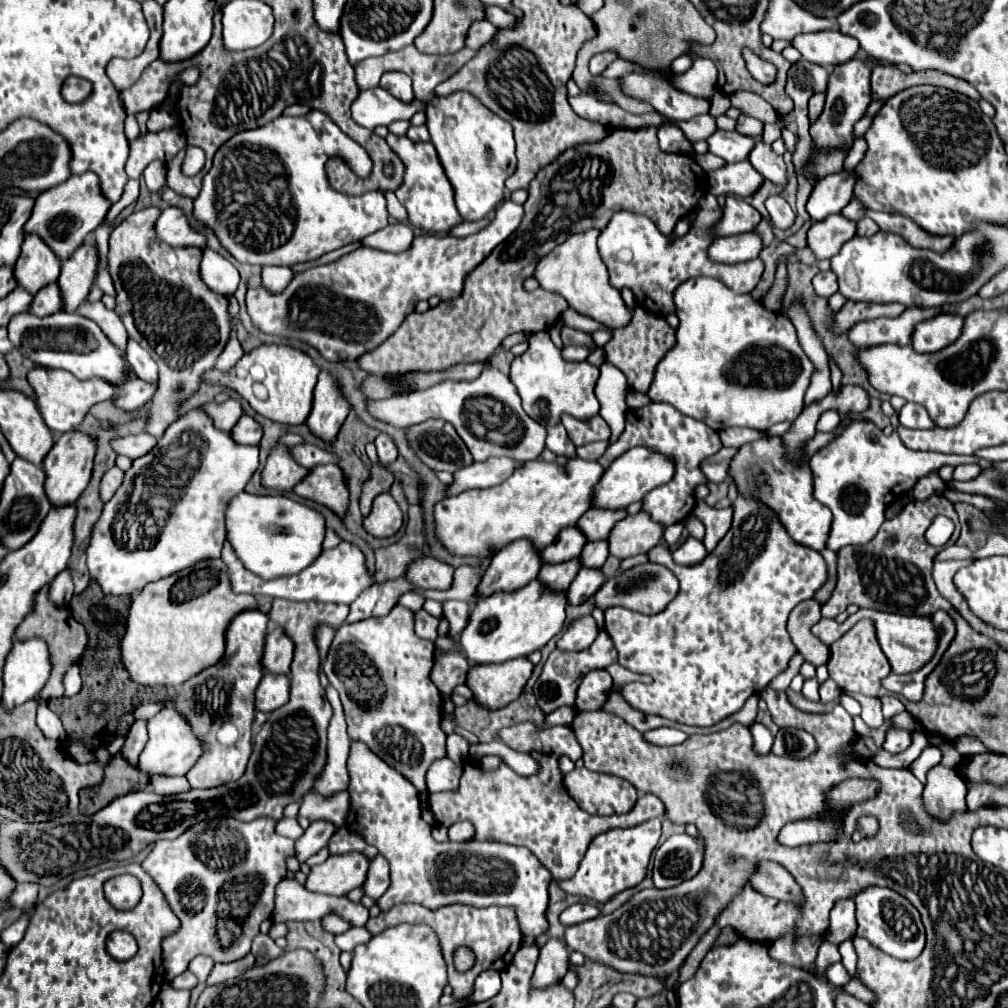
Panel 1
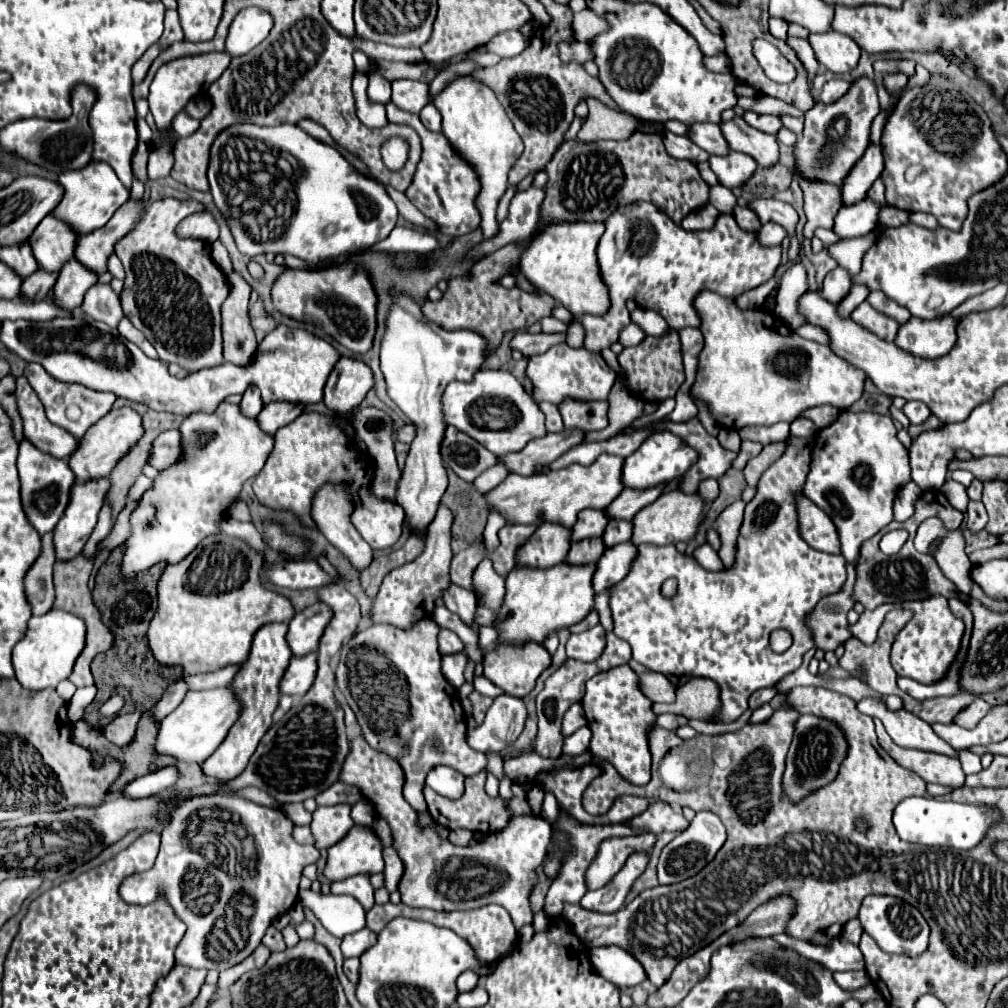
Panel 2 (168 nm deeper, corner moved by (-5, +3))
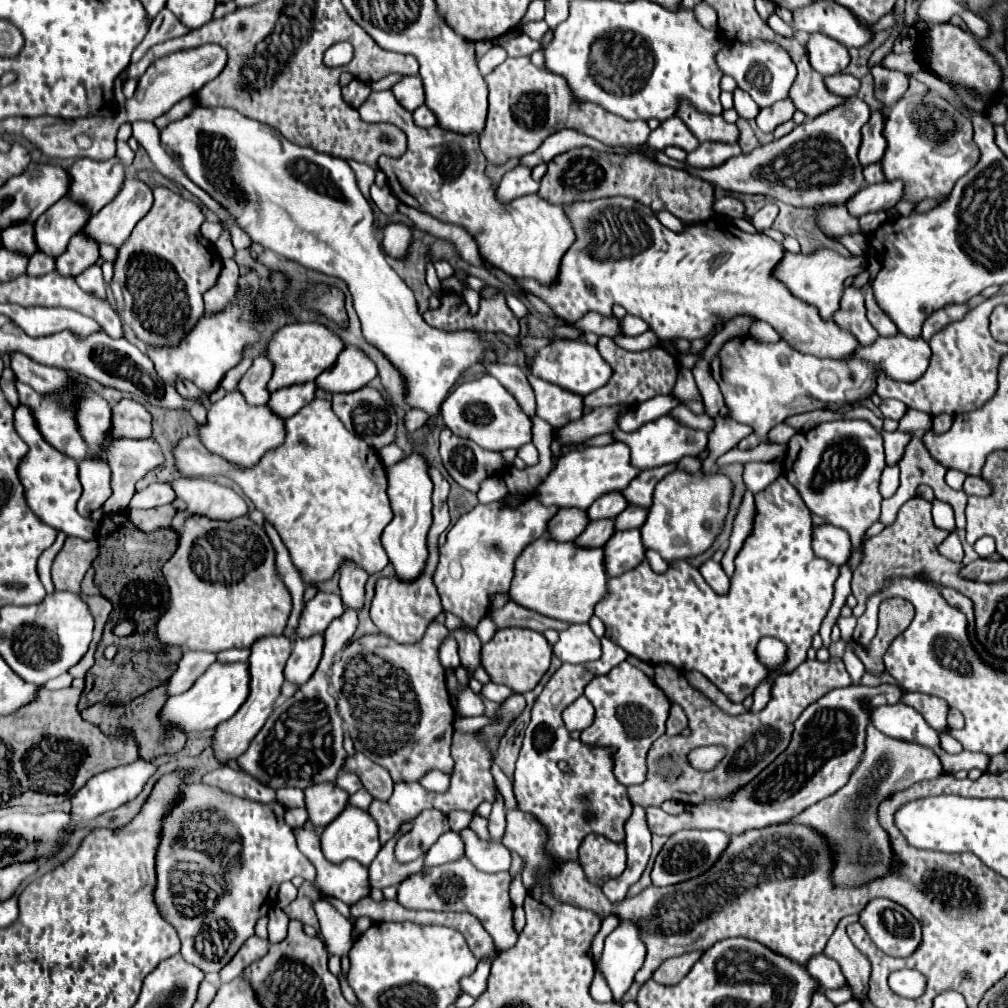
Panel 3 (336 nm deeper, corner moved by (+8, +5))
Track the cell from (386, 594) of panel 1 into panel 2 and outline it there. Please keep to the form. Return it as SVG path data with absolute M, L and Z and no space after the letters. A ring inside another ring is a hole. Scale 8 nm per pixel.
M440 504L438 514L434 522L428 526L428 538L426 538L426 548L424 552L410 564L404 564L390 574L386 574L382 588L376 596L376 602L372 602L372 622L376 624L392 624L402 630L410 630L416 622L422 618L430 618L436 600L442 598L444 590L450 586L450 560L452 560L452 550L450 550L450 530L454 524L454 514L446 504Z

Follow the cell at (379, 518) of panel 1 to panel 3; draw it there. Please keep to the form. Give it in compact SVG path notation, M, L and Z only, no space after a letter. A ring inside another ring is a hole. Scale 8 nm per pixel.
M313 400L311 404L303 406L295 416L287 418L287 420L285 420L285 442L283 442L281 446L277 446L277 448L265 452L265 456L263 456L253 468L249 468L249 470L233 468L233 466L227 464L223 458L219 458L219 456L207 452L205 446L203 446L203 444L199 442L199 438L195 438L195 436L183 436L183 438L175 444L173 456L175 456L175 468L179 470L181 476L203 476L203 478L211 478L211 476L219 476L219 474L221 474L221 476L229 476L231 480L235 480L235 482L241 486L243 494L255 504L255 508L257 508L259 512L263 512L265 520L275 526L275 530L279 532L281 540L285 542L285 546L287 546L287 550L289 550L289 554L291 554L291 560L293 560L295 568L303 574L303 582L317 586L319 582L329 580L329 578L333 576L333 572L337 572L337 568L339 568L339 564L341 564L343 560L353 560L355 564L359 564L361 568L365 568L367 574L381 572L381 570L389 564L387 554L385 554L385 548L383 548L383 544L381 544L381 532L383 532L383 528L391 522L393 512L391 512L389 498L387 498L387 492L385 492L385 488L387 488L387 478L385 478L383 464L381 464L381 460L377 458L377 452L375 452L373 448L369 448L367 444L363 444L363 440L361 440L359 436L351 434L351 432L341 424L341 420L339 420L339 418L335 416L335 412L331 410L331 402L329 402L329 400Z

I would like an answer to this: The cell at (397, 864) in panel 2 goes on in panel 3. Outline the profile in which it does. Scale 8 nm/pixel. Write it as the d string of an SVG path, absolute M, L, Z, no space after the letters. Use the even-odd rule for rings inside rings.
M437 810L421 812L417 816L417 820L415 820L415 828L397 842L397 846L395 846L395 860L399 860L401 864L417 860L447 830L449 830L447 816L443 816Z

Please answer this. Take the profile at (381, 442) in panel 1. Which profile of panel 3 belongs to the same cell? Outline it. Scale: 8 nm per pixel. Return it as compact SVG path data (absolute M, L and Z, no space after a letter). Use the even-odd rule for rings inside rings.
M409 410L405 414L405 428L407 428L407 432L419 430L425 422L427 422L427 414L421 412L421 410Z

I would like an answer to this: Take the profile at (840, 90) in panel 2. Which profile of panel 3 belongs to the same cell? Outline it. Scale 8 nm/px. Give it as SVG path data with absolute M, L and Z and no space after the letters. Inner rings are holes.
M833 74L833 76L827 76L825 78L825 86L831 94L835 96L855 96L857 90L859 90L859 80L849 76L849 74Z

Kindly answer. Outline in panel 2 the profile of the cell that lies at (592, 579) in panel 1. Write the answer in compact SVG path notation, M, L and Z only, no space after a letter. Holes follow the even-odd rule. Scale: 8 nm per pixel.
M622 542L612 548L606 548L602 558L598 560L594 590L604 592L612 584L624 580L632 568L632 562L636 560L636 554L638 554L638 548L632 542Z

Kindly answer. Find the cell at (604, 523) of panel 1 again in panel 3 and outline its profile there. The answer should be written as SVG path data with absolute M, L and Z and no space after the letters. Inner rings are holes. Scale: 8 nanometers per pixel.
M675 464L671 466L659 466L655 470L643 470L639 476L635 476L631 480L631 484L621 492L627 500L629 506L635 506L639 504L639 508L649 508L651 506L651 498L653 498L653 488L655 484L667 476L669 472L675 470Z

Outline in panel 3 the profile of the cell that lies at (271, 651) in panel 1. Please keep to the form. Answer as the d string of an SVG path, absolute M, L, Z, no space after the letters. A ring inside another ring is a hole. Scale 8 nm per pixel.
M317 592L315 598L311 598L305 604L295 634L297 638L303 638L303 636L315 636L319 632L325 632L331 620L339 618L341 614L343 614L343 600L337 594Z

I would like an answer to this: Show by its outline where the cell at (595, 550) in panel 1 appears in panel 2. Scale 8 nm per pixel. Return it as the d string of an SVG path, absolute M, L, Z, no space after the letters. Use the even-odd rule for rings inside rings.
M612 518L606 526L606 532L604 532L604 544L606 546L614 546L614 544L620 544L620 542L626 542L632 538L632 522L630 520L616 520Z

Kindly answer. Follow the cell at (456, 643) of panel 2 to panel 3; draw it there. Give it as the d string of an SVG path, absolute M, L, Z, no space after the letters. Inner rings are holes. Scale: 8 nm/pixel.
M447 636L447 640L443 640L443 644L439 646L439 660L445 668L457 668L459 666L459 654L457 654L457 644L455 640L451 640L451 636Z

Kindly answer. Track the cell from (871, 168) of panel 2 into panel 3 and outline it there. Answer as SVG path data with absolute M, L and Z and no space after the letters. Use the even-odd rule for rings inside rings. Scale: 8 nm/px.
M871 112L869 122L863 126L863 142L859 146L859 162L865 168L867 164L875 164L883 158L885 152L885 138L881 134L883 130L883 114L881 112Z

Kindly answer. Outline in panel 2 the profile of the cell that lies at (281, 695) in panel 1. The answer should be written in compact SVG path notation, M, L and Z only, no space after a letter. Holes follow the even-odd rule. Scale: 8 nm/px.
M316 652L292 658L292 662L280 682L282 694L292 694L292 696L306 694L316 678L316 670L318 670Z

